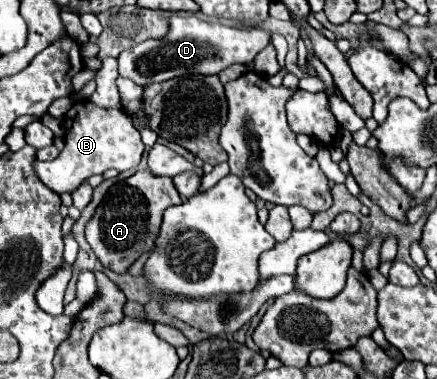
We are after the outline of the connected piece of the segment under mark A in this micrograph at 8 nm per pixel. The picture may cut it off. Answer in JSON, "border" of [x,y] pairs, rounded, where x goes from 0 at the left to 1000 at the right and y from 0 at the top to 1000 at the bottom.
{"border":[[[311,451],[288,478],[270,478],[247,499],[243,520],[197,594],[197,636],[238,704],[261,720],[288,720],[325,668],[352,657],[375,551],[412,536],[416,525],[389,467],[362,467],[343,451]]]}

